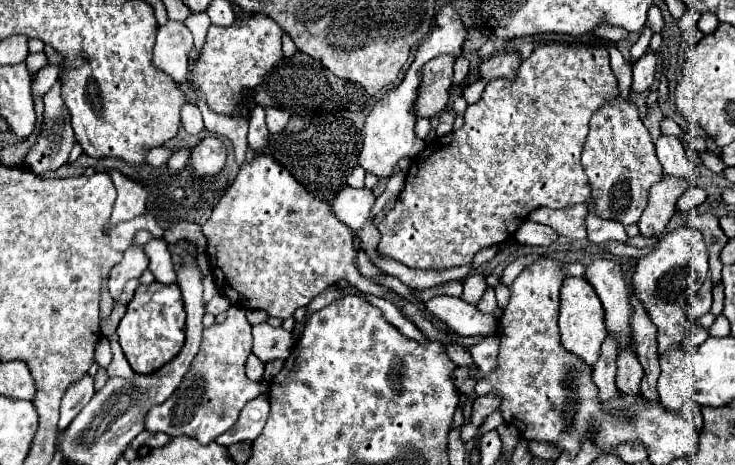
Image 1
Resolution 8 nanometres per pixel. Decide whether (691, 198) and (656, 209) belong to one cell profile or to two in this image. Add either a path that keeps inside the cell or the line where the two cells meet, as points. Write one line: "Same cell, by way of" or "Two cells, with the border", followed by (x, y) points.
Two cells, with the border (677, 212), (676, 203), (677, 200), (681, 197), (681, 194), (683, 194), (685, 190), (688, 190), (693, 184), (698, 183)

